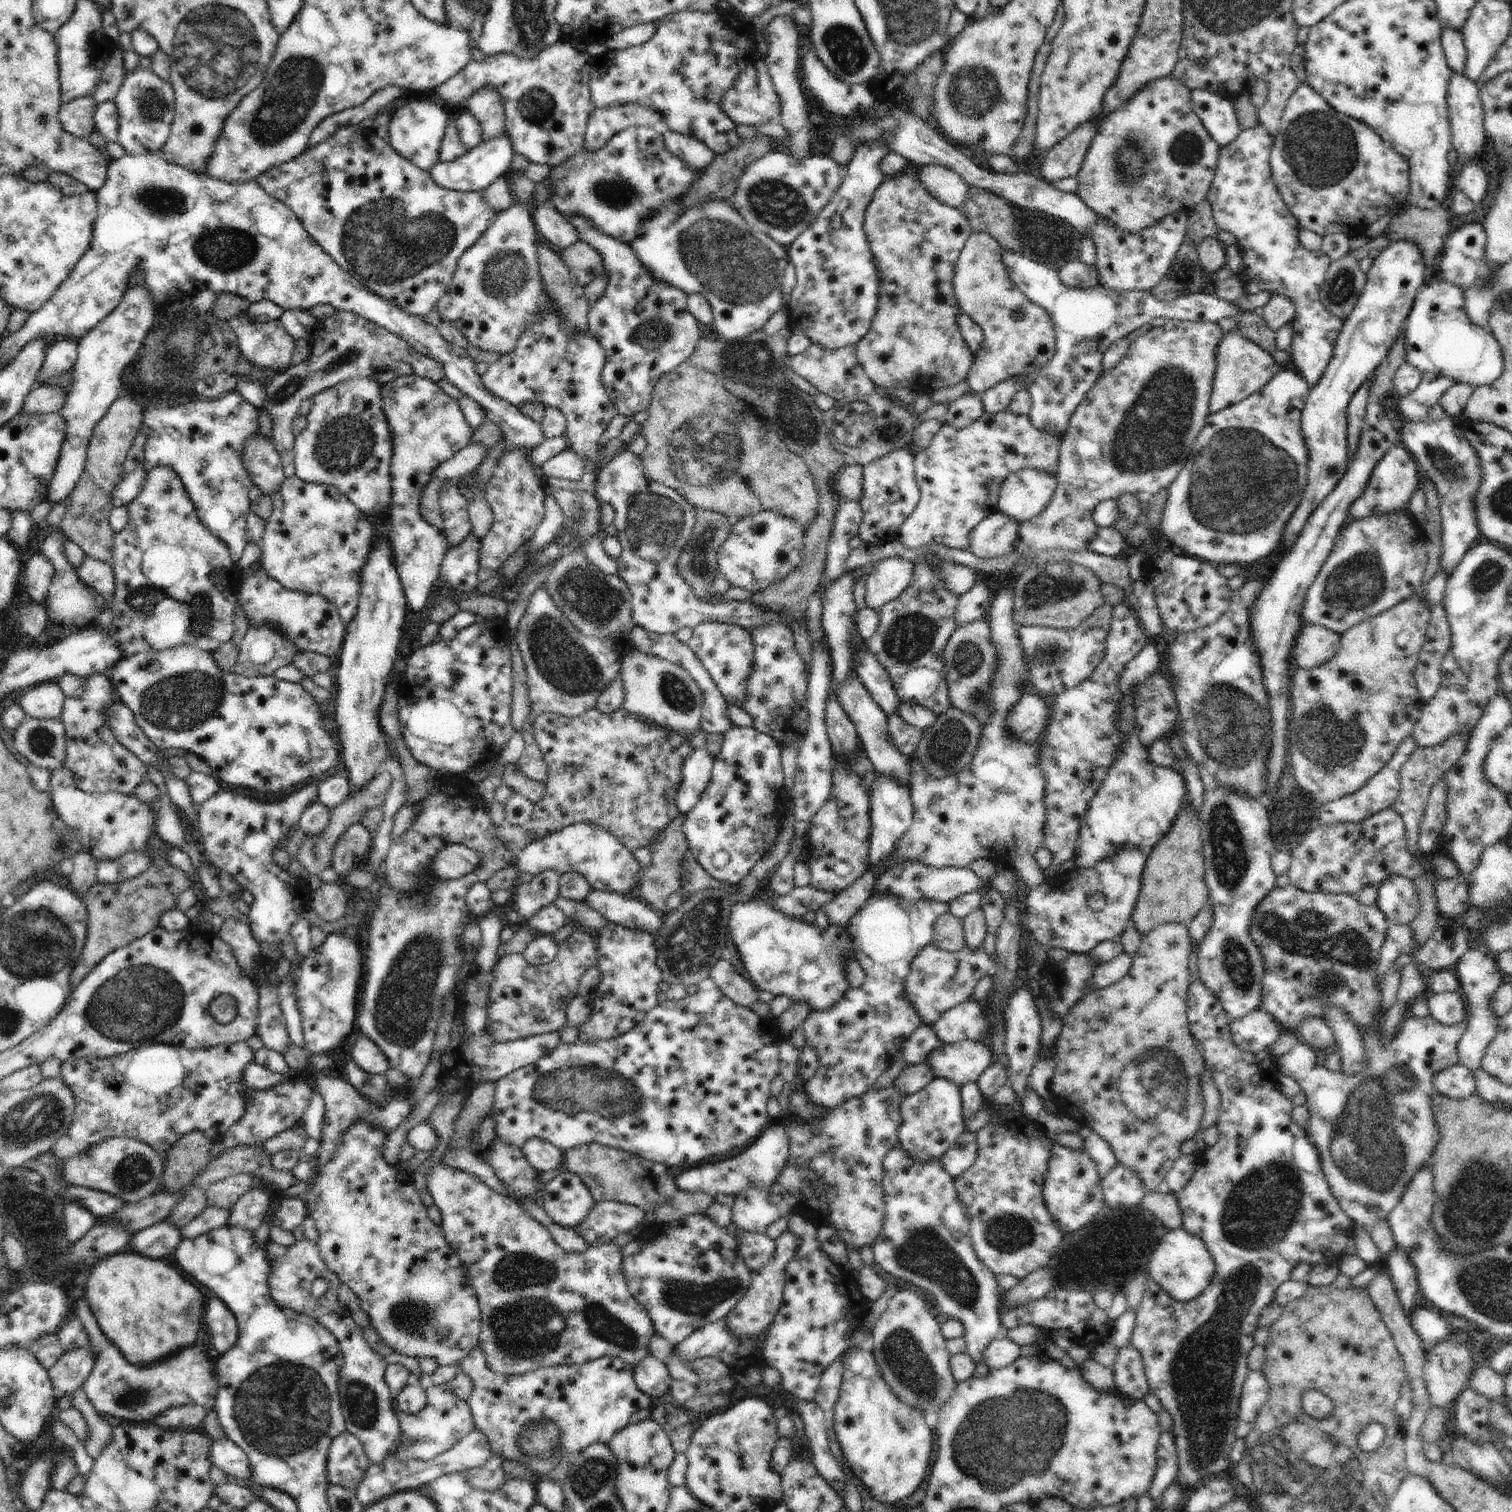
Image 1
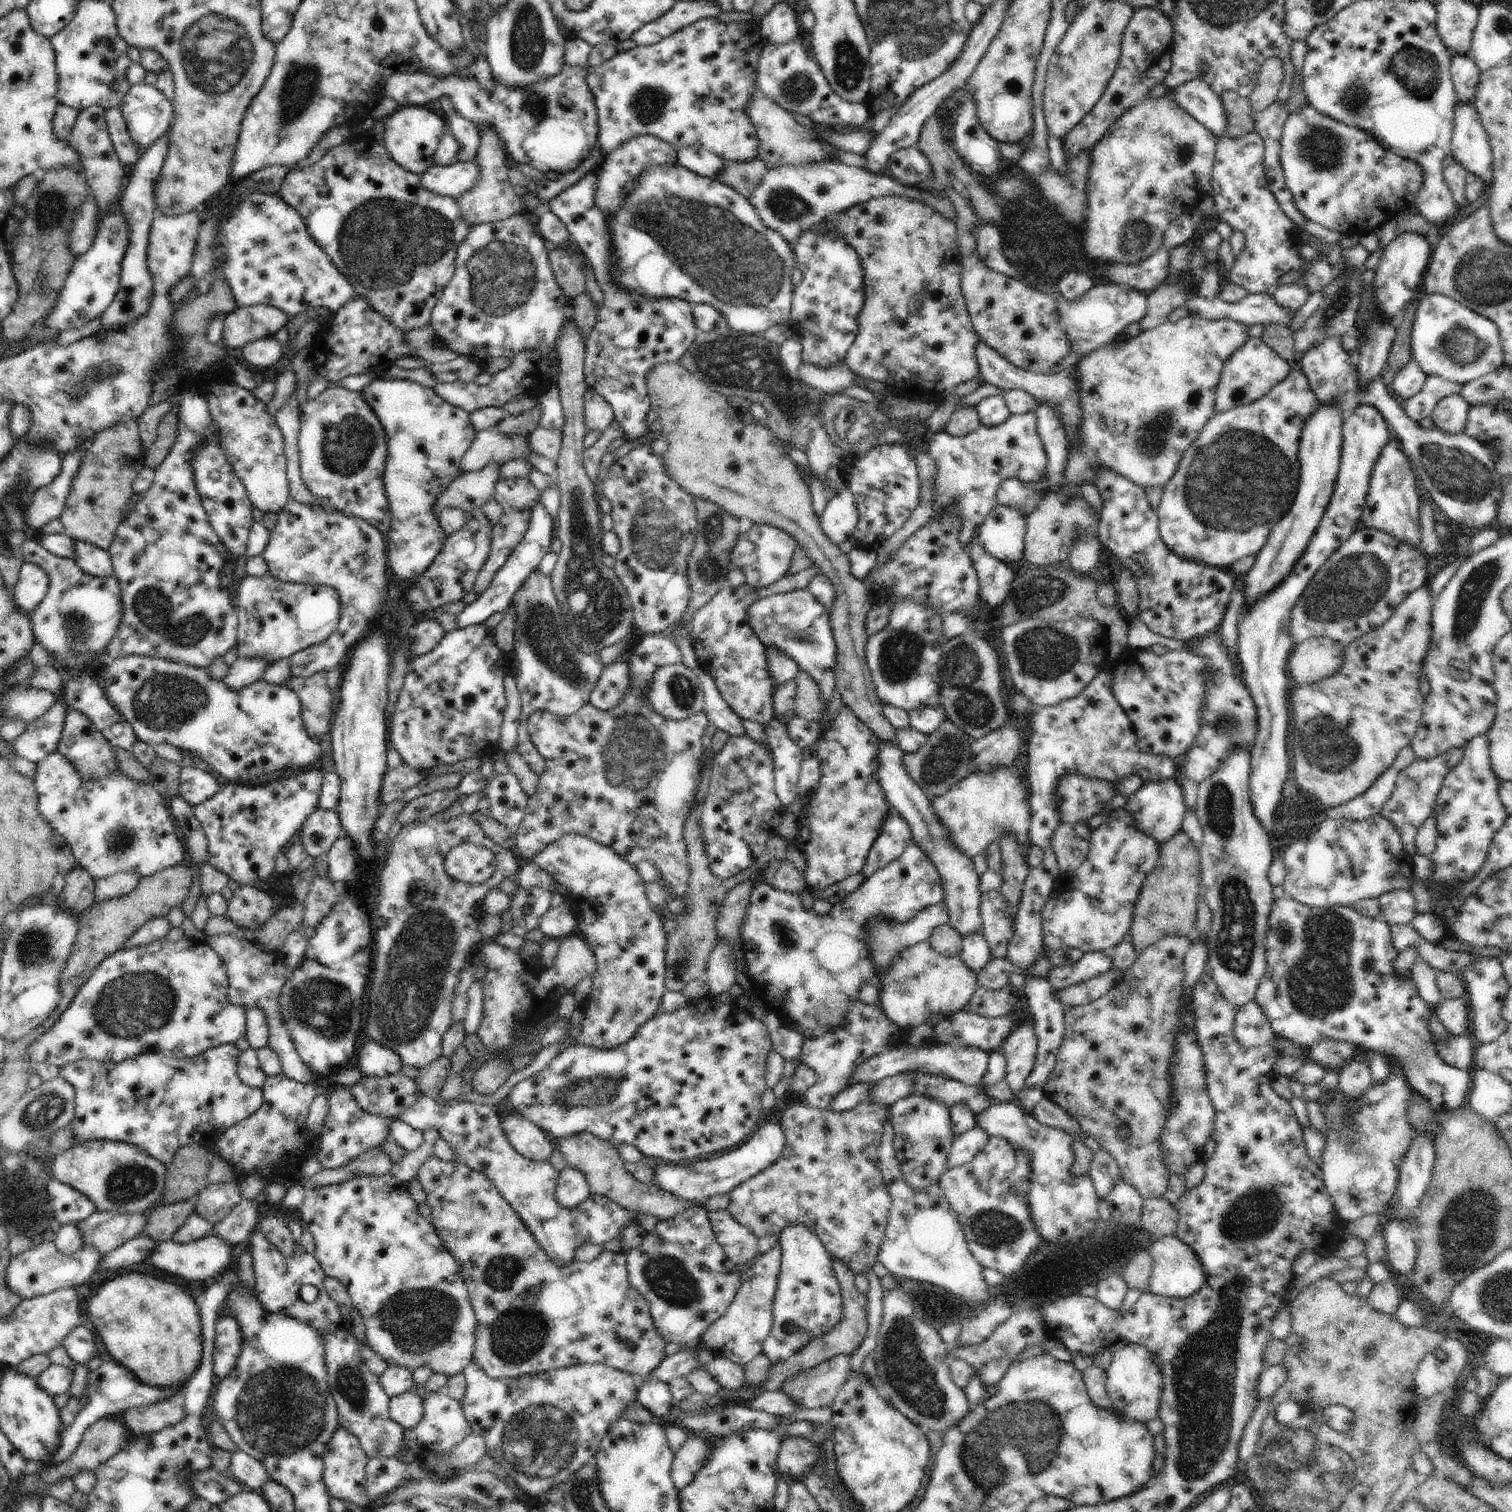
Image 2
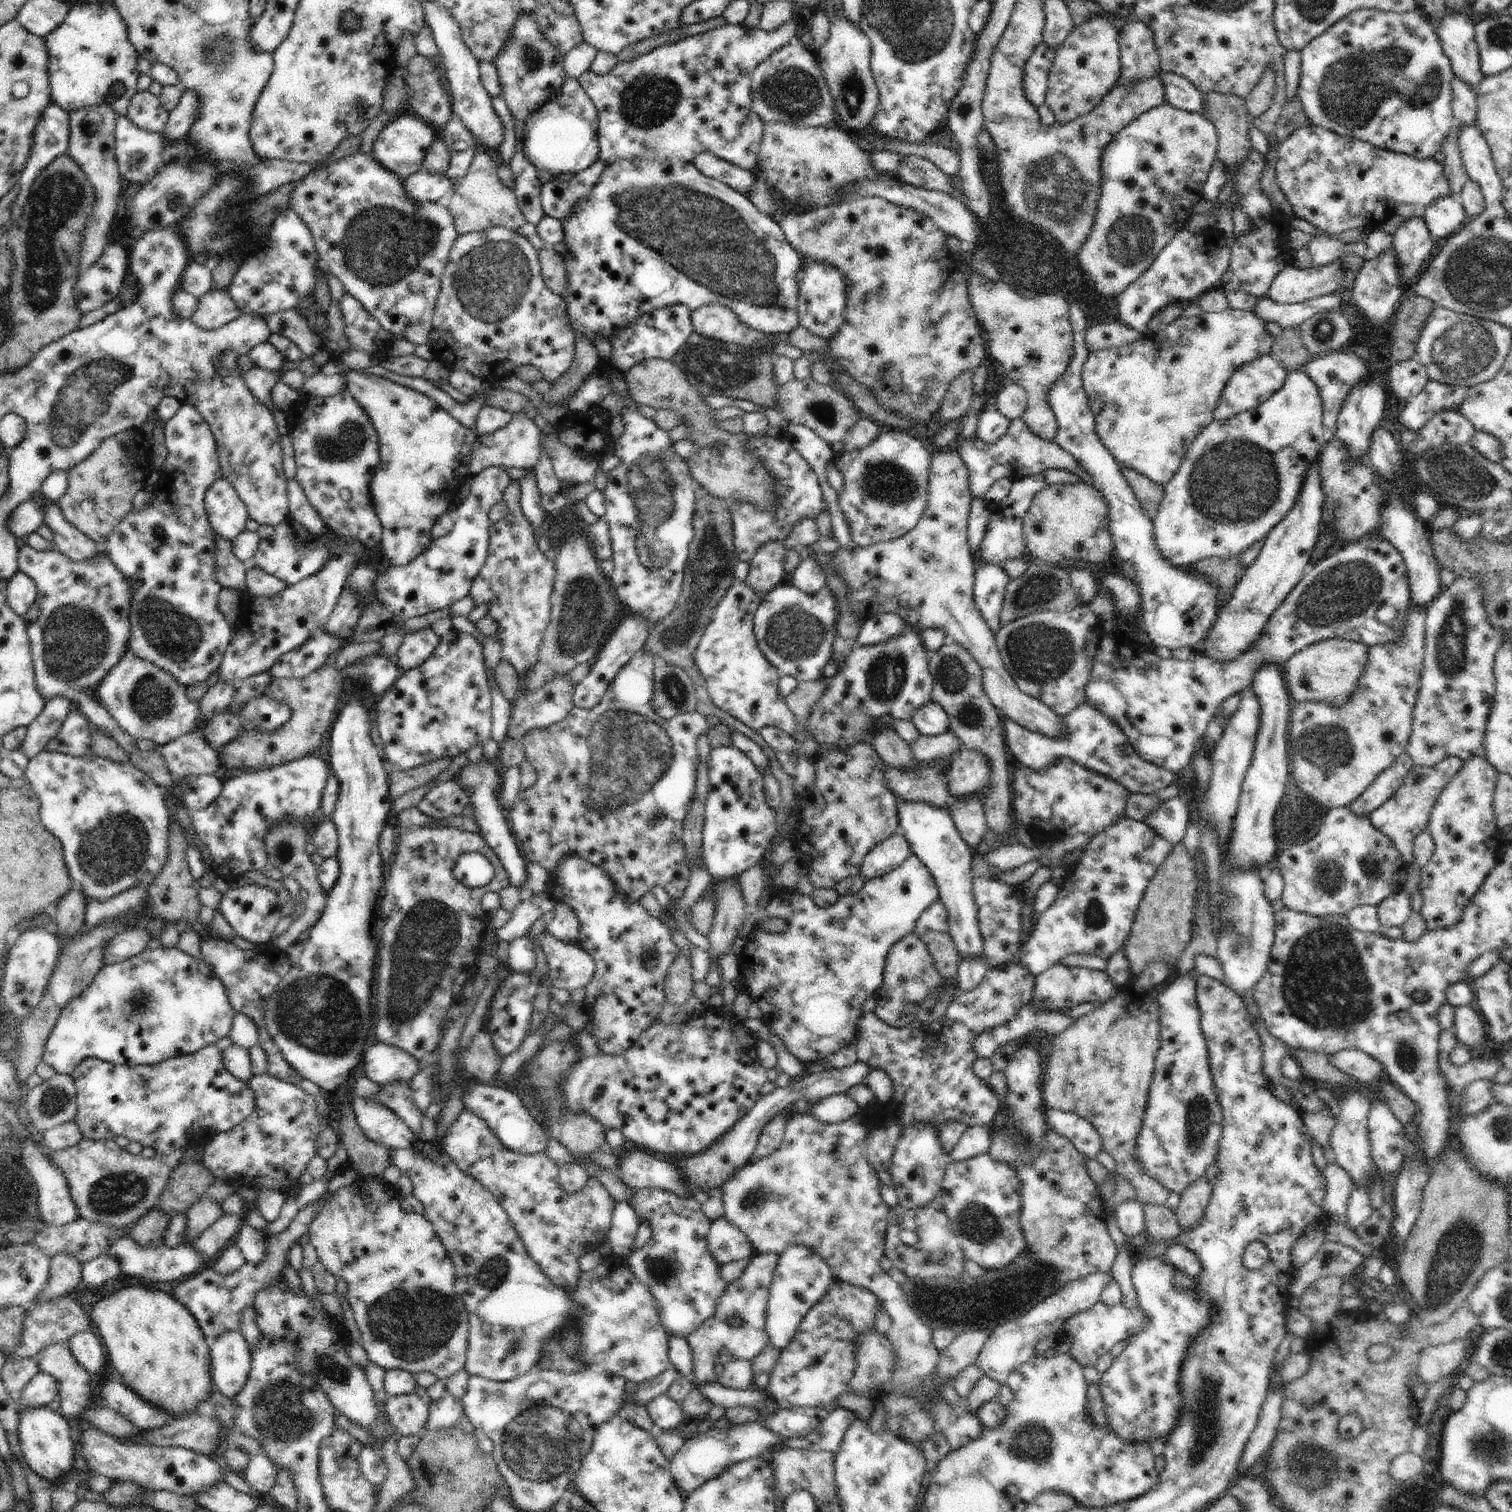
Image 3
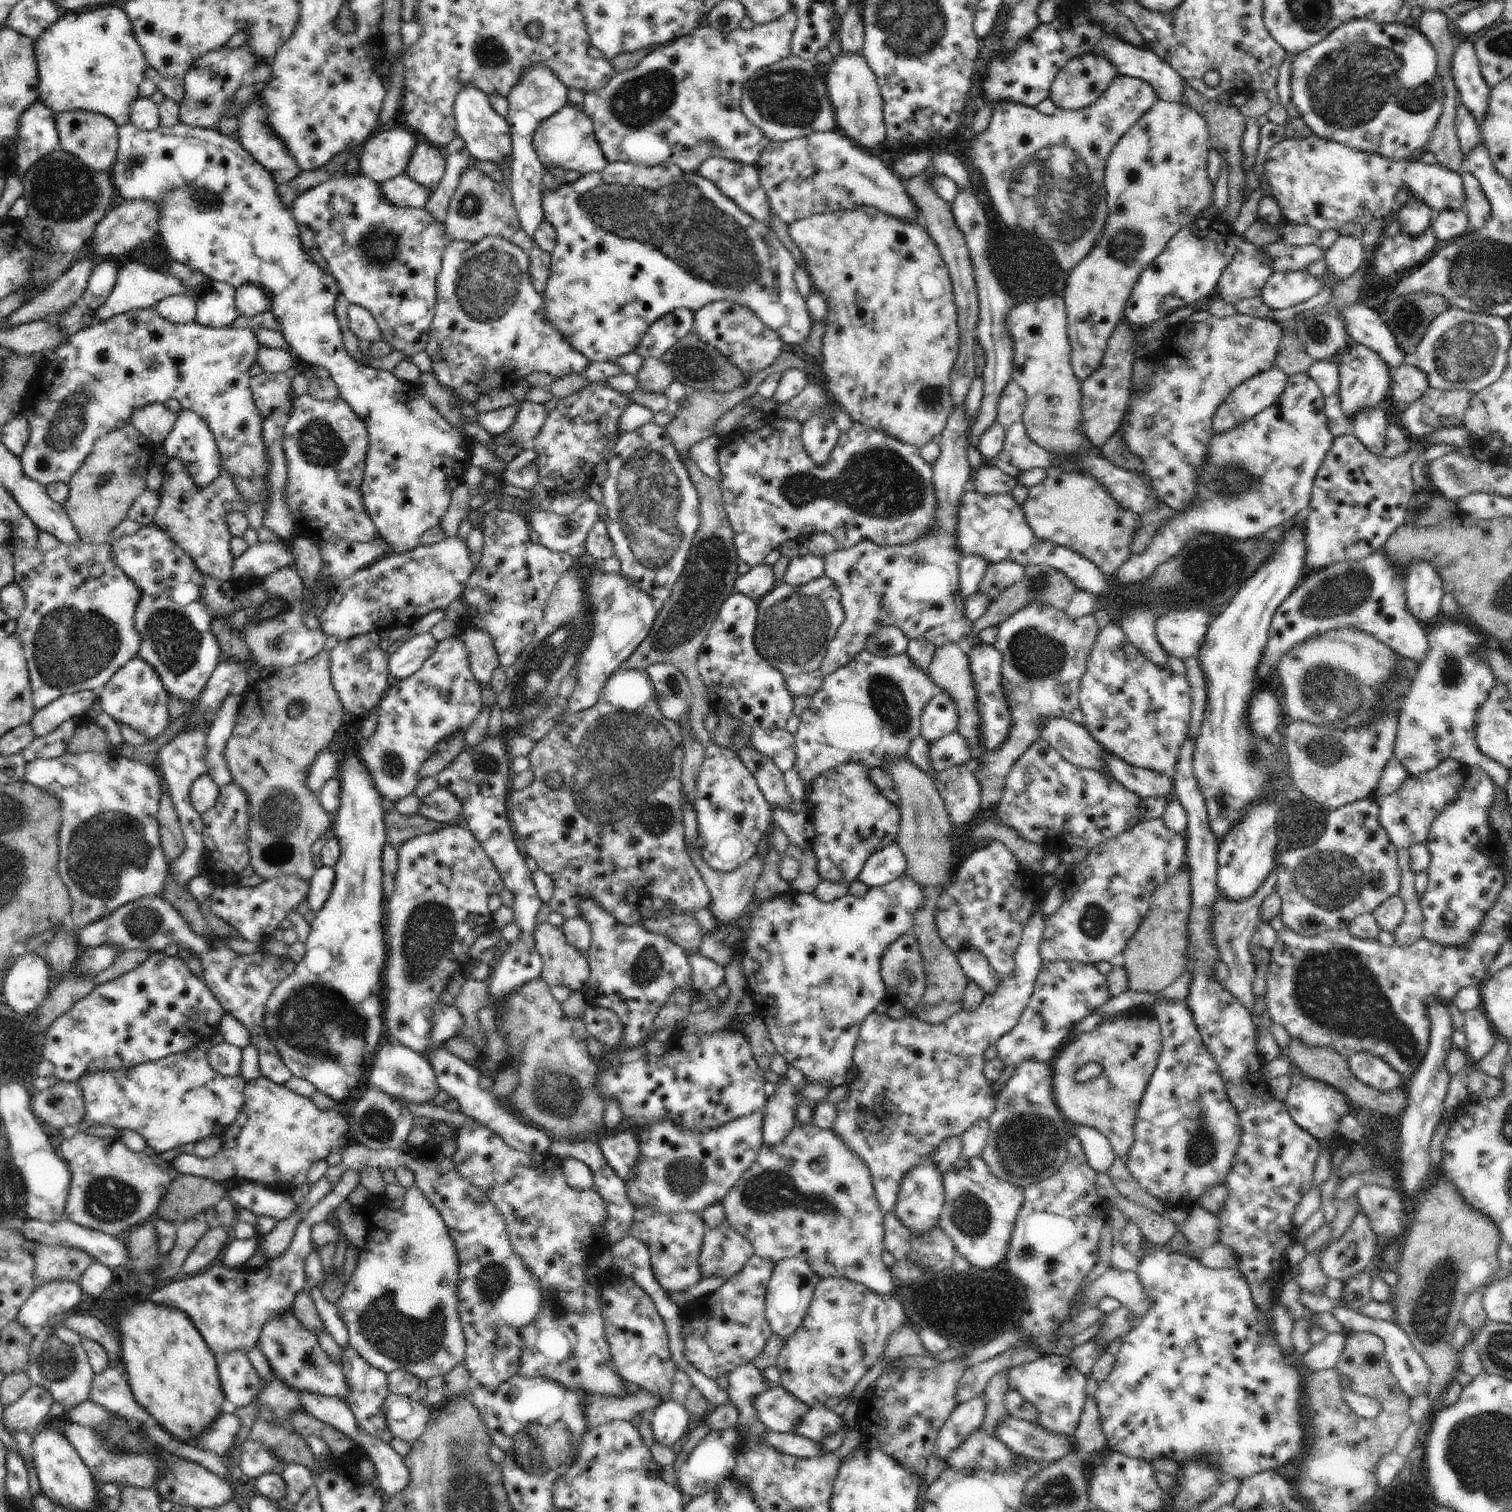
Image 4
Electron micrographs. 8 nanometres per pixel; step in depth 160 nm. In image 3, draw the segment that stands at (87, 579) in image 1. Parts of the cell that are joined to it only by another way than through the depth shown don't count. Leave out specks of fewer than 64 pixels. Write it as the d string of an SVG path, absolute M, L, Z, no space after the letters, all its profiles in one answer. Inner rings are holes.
M50 499L43 506L43 523L52 529L55 548L70 560L80 562L88 560L102 547L70 524L64 518L57 502Z

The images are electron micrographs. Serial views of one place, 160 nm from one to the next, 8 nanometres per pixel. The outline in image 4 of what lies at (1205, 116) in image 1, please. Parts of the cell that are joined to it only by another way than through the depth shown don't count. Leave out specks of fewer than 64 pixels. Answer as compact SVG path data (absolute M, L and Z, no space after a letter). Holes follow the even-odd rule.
M1066 4L1060 11L1060 16L1052 22L1041 24L1032 30L1026 38L1022 38L1012 54L998 52L984 74L984 98L993 104L996 102L1016 102L1025 106L1037 107L1040 102L1050 97L1052 80L1056 74L1076 56L1091 53L1100 58L1108 58L1118 76L1138 78L1148 82L1158 99L1168 102L1182 103L1184 94L1184 78L1164 60L1161 60L1150 48L1134 47L1116 36L1104 32L1104 28L1092 22L1092 16L1082 12L1080 7Z

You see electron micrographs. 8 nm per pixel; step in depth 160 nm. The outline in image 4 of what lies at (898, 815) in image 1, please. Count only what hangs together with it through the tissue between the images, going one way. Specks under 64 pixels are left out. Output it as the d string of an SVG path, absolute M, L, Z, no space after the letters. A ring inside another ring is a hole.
M894 842L884 846L866 860L862 871L858 874L858 880L869 888L883 886L902 876L905 869L906 856L902 848Z

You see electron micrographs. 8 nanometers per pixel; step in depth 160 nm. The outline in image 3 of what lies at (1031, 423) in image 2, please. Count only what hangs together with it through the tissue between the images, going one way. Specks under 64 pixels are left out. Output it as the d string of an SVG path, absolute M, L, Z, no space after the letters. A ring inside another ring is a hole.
M1022 419L1013 420L1009 424L1006 434L995 443L988 444L975 435L971 439L957 442L953 446L956 446L964 464L968 467L969 487L974 497L983 498L984 493L999 478L1009 477L1025 480L1048 469L1067 470L1070 474L1078 475L1082 481L1089 485L1094 480L1090 473L1077 464L1077 460L1069 452L1060 448L1054 441L1038 438L1033 432L1030 432L1029 426L1026 426Z

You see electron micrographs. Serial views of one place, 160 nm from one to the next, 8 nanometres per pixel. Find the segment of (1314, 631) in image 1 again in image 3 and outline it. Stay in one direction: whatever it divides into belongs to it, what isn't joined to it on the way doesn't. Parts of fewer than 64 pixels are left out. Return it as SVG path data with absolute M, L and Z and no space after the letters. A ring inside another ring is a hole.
M1330 637L1293 654L1284 663L1284 672L1288 683L1290 698L1294 698L1294 705L1298 703L1326 703L1333 707L1346 706L1360 677L1364 674L1368 664L1370 647L1358 641L1351 641L1340 637Z

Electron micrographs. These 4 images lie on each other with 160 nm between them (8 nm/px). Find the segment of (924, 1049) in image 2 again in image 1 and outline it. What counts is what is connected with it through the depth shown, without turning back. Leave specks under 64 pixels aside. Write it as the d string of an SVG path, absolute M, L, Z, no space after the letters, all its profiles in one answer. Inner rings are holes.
M966 1039L935 1048L925 1058L925 1063L932 1069L935 1078L961 1086L975 1083L993 1060L994 1053L989 1045Z

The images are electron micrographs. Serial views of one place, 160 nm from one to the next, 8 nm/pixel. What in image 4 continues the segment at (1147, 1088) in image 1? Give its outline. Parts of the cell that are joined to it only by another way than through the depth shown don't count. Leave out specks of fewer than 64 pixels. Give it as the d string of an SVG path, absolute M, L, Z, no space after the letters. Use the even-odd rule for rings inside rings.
M1148 1009L1134 1010L1126 1016L1108 1016L1100 1026L1096 1026L1090 1032L1071 1035L1067 1043L1056 1054L1051 1071L1053 1072L1052 1092L1056 1106L1063 1117L1071 1124L1086 1124L1102 1132L1117 1158L1123 1159L1134 1143L1134 1122L1136 1114L1143 1098L1146 1086L1156 1069L1160 1052L1162 1051L1162 1034L1159 1021ZM1095 1062L1102 1066L1102 1072L1088 1082L1076 1082L1076 1073L1082 1066Z

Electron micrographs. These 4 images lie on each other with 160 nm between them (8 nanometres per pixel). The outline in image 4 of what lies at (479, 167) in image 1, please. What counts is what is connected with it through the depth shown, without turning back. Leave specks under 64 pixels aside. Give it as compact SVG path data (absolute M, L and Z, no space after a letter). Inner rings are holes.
M402 174L384 182L382 186L384 200L392 206L423 208L430 200L432 192L424 184L414 182L408 174Z

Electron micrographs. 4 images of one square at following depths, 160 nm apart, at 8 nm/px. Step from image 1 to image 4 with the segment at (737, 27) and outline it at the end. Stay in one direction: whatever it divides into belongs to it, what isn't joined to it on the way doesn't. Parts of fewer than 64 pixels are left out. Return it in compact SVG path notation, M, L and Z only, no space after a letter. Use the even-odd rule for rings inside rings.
M792 8L778 20L755 24L752 30L739 27L724 33L707 25L699 27L693 34L652 50L636 68L614 74L604 88L584 94L584 112L592 120L596 141L607 162L636 162L646 167L671 162L678 164L684 172L697 172L700 164L711 157L757 165L764 148L771 141L744 116L741 110L743 87L754 72L791 54L797 22L797 11Z

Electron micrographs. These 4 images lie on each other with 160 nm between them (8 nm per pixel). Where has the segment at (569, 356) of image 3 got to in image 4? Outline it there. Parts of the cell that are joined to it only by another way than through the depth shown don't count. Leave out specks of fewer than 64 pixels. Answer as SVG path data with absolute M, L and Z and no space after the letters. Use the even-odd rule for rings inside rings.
M486 236L472 244L468 240L448 241L441 272L437 277L435 316L425 350L432 360L432 372L442 386L452 389L460 398L463 422L477 422L476 400L496 388L509 389L534 372L554 378L584 372L591 363L572 348L568 340L546 320L544 296L538 294L530 278L530 254L502 236Z

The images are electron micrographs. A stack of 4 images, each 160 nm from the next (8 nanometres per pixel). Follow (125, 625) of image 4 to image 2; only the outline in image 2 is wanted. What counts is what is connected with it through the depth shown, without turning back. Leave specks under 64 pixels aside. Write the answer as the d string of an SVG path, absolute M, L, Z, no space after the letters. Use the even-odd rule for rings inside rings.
M26 538L21 550L23 562L39 566L49 578L44 600L30 614L35 642L49 652L56 666L78 676L86 672L87 666L98 664L103 659L120 626L123 604L119 580L114 573L105 577L88 574L73 558L54 556L38 541Z

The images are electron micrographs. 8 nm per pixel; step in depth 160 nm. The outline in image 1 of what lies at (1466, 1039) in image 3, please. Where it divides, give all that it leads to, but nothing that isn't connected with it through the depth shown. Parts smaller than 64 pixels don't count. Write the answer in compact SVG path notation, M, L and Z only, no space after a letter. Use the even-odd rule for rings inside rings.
M1462 992L1428 994L1430 1015L1443 1025L1457 1025L1465 1020L1467 1003Z

